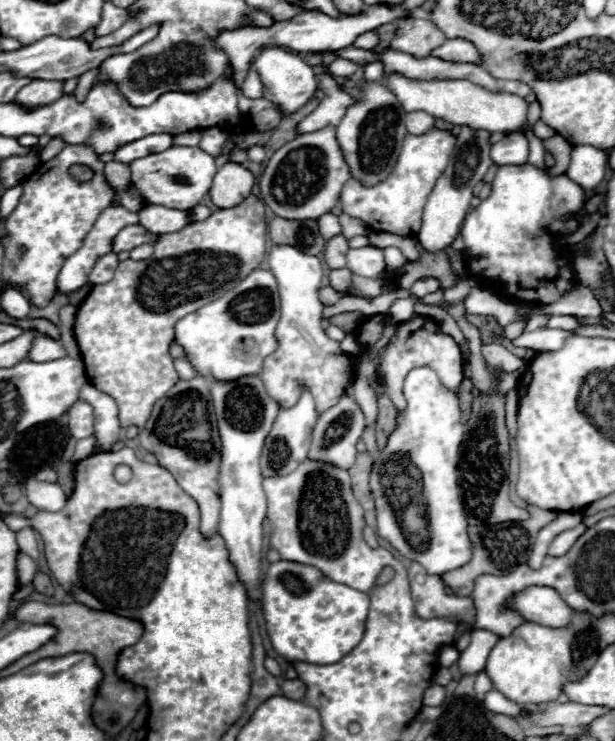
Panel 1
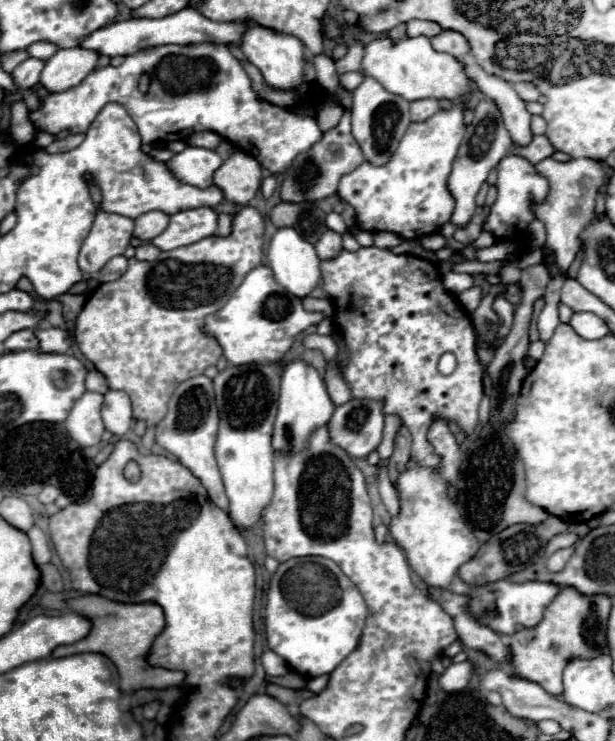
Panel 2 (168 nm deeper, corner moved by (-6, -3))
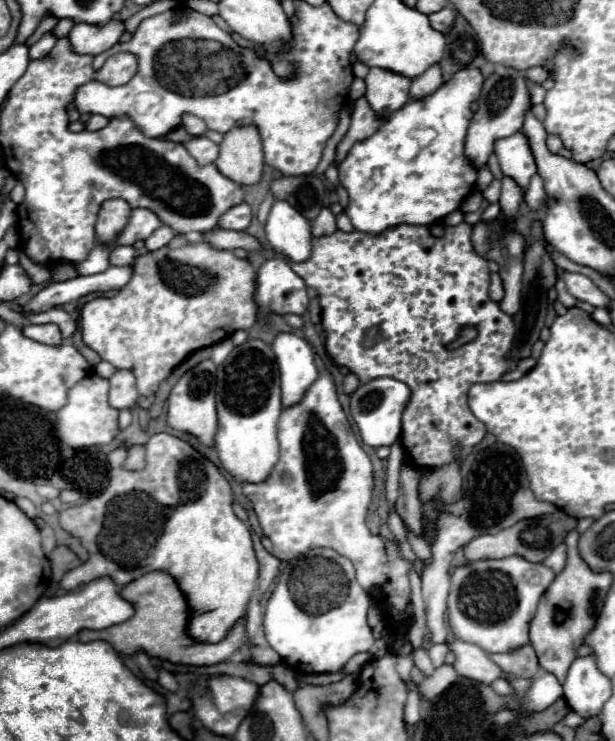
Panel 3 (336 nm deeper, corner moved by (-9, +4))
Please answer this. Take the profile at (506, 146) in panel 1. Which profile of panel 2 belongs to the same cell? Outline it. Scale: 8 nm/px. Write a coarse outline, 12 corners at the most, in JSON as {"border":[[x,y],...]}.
{"border":[[534,136],[526,148],[512,152],[532,164],[550,158],[554,146],[546,136]]}

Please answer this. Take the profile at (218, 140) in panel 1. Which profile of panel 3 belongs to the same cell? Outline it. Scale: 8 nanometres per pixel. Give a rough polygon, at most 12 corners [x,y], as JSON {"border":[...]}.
{"border":[[193,115],[183,117],[183,129],[193,137],[203,137],[207,125]]}

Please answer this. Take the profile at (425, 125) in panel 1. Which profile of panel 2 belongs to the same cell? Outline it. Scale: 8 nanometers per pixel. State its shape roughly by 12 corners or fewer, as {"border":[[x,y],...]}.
{"border":[[440,100],[410,102],[412,122],[424,122],[440,110]]}

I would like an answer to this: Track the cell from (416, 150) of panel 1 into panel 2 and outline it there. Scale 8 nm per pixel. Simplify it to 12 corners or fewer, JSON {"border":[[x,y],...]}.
{"border":[[464,104],[410,124],[338,194],[356,226],[418,240],[454,212]]}

